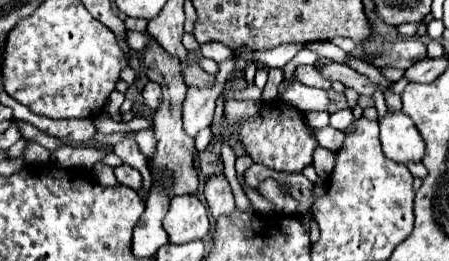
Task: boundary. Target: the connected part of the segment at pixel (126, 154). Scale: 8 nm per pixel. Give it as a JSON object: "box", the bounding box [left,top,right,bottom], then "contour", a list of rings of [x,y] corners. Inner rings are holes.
{"box":[113,140,151,202],"contour":[[[123,140],[121,144],[115,144],[115,150],[113,150],[125,164],[131,164],[135,170],[139,170],[141,172],[141,176],[143,176],[143,182],[141,182],[141,192],[139,192],[139,198],[141,198],[141,202],[145,202],[147,200],[147,196],[149,196],[149,190],[151,190],[151,172],[149,172],[149,162],[147,162],[147,158],[141,154],[141,150],[139,150],[139,146],[133,142],[133,140]]]}

